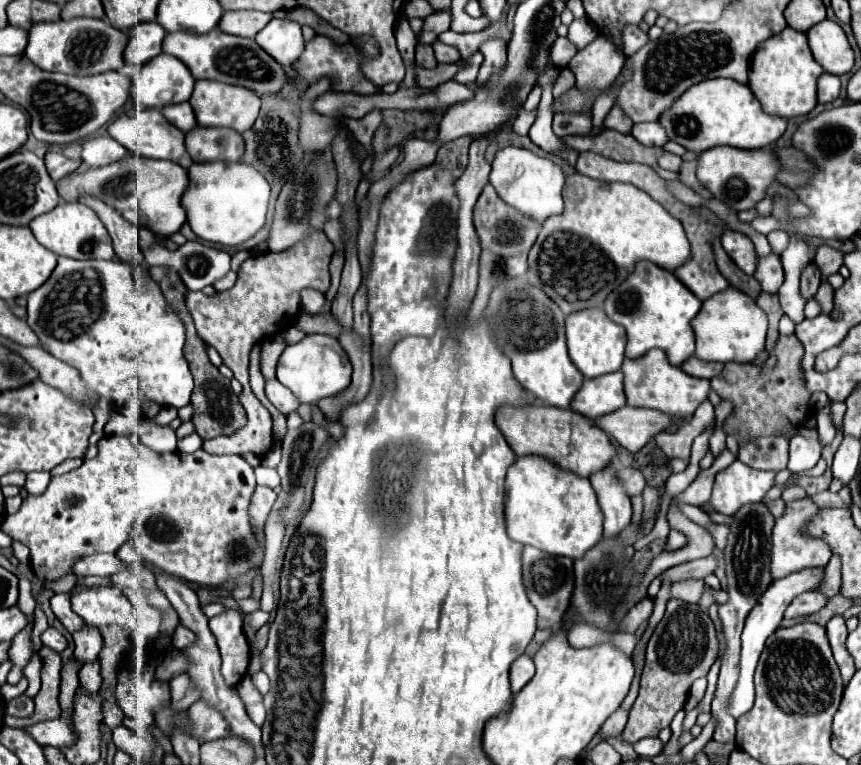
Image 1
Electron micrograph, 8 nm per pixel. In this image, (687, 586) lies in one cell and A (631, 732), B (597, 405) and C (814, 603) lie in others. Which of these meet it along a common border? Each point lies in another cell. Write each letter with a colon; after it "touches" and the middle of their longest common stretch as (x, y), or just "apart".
A: touches (684, 601)
B: apart
C: apart

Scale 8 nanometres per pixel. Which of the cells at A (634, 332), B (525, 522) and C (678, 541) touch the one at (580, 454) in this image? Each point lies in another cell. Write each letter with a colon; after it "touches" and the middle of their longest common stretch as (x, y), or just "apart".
A: apart
B: touches (554, 465)
C: apart

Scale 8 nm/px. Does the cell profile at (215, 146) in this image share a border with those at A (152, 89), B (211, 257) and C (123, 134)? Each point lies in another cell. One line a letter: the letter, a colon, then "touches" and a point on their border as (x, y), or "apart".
A: apart
B: apart
C: touches (186, 149)

